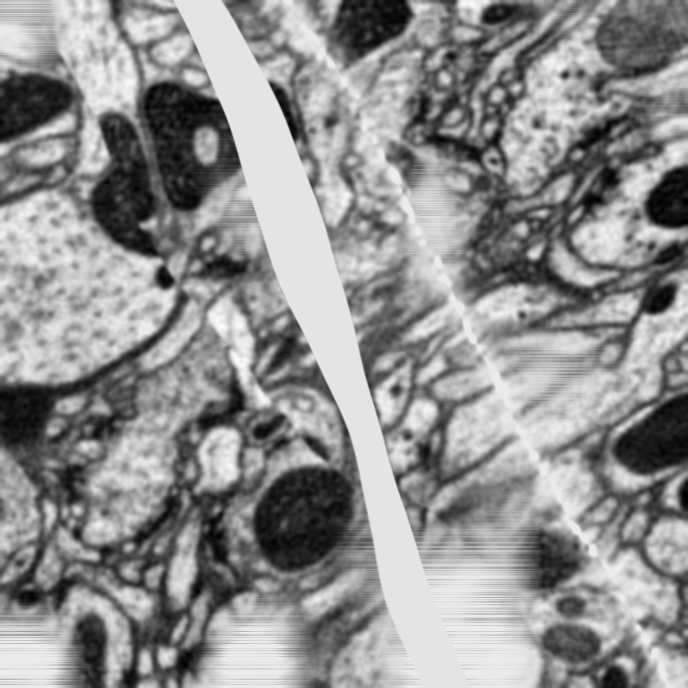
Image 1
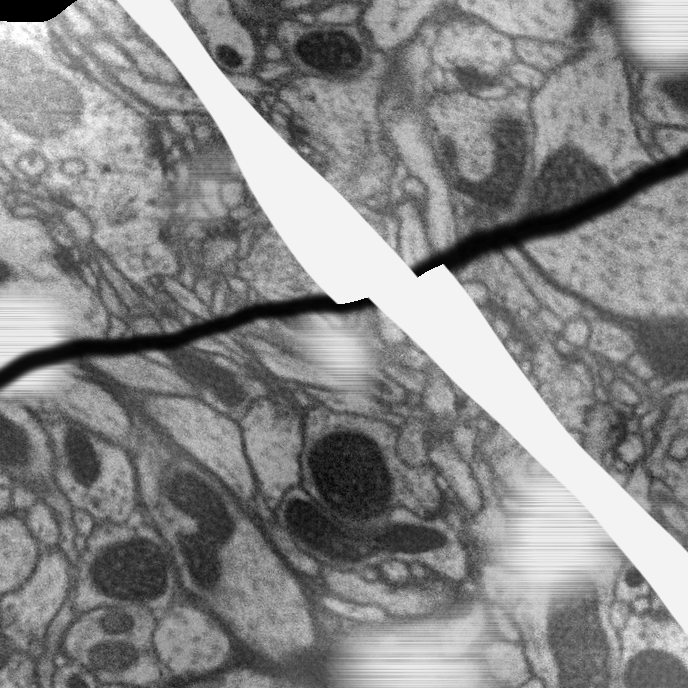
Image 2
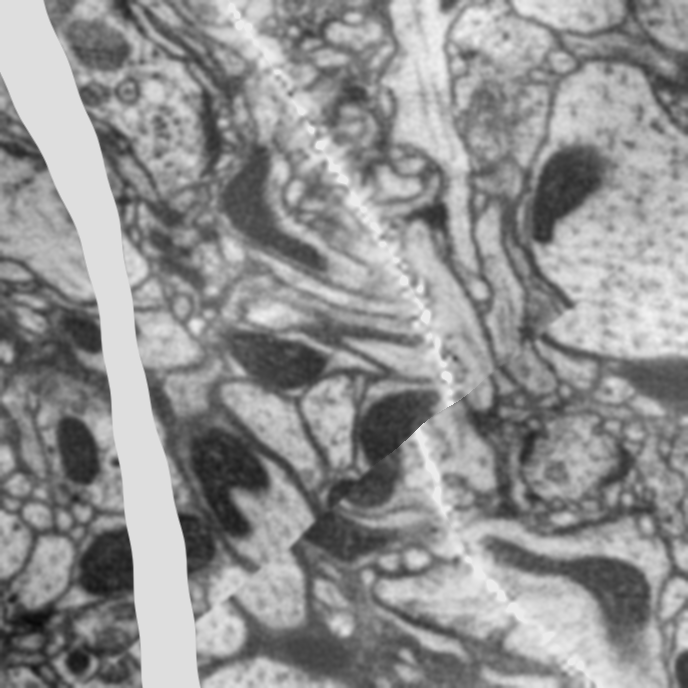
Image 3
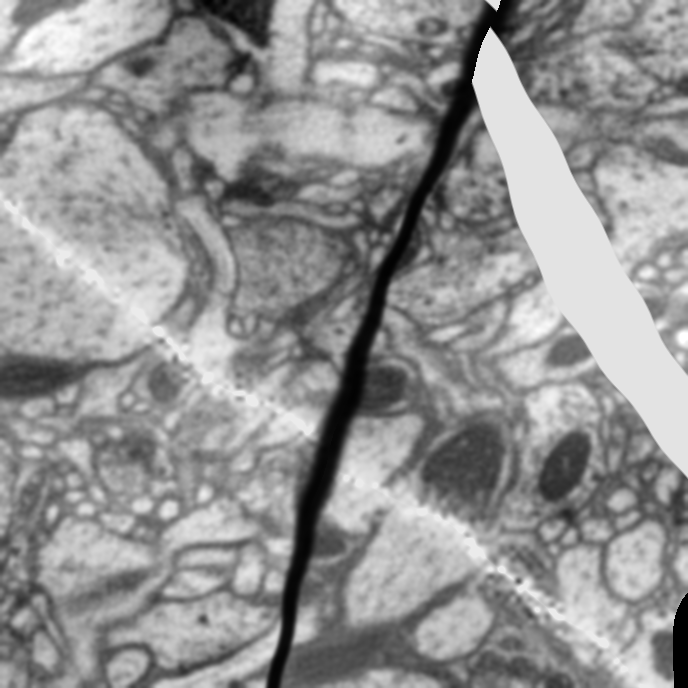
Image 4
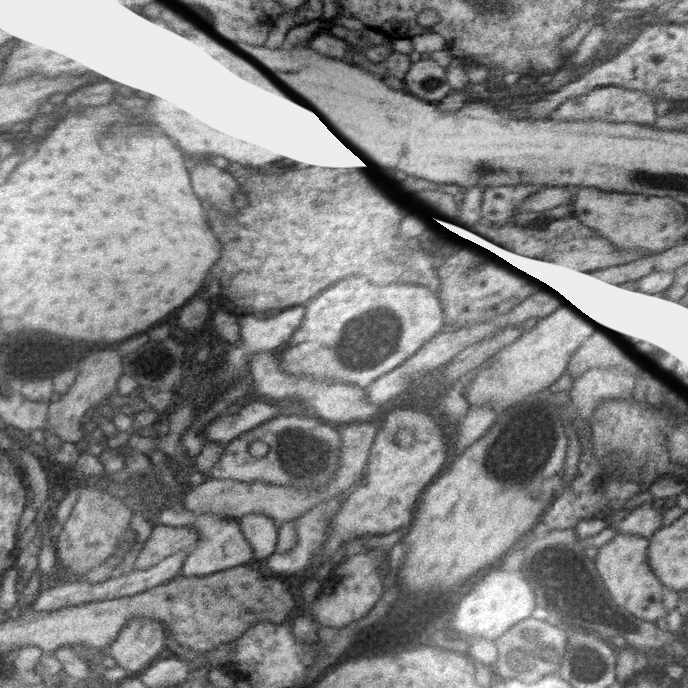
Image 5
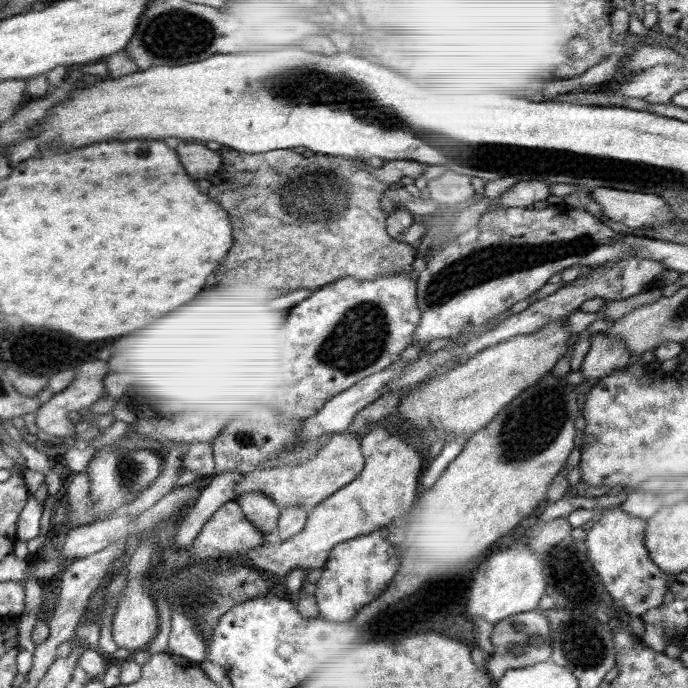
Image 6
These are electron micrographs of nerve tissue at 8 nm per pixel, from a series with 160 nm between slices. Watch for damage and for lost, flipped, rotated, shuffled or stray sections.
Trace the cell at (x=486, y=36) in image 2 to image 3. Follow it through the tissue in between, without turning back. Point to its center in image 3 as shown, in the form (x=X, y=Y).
(x=500, y=48)

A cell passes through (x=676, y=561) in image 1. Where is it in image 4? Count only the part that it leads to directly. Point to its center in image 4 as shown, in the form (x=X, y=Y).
(x=634, y=561)

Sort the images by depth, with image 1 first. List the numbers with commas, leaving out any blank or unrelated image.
1, 2, 3, 4, 5, 6

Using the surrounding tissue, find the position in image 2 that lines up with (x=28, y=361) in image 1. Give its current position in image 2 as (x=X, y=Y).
(x=662, y=296)

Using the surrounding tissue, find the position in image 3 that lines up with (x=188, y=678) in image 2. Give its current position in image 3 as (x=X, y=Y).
(x=210, y=673)

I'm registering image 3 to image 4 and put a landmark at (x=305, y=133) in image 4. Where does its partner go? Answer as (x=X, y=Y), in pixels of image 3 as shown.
(x=399, y=108)

